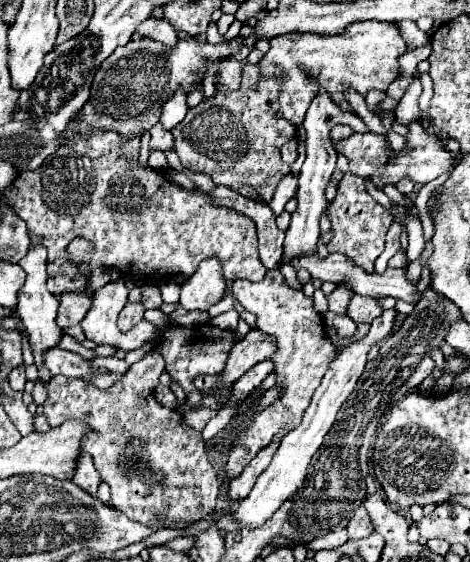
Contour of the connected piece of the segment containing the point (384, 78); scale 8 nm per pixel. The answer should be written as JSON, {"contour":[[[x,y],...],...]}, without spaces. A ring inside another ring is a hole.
{"contour":[[[360,21],[350,25],[346,33],[340,35],[316,37],[310,33],[288,33],[274,37],[270,41],[270,51],[262,57],[258,67],[262,79],[280,81],[278,117],[288,119],[298,127],[304,121],[312,97],[316,97],[320,89],[324,89],[336,105],[342,105],[342,109],[356,113],[346,99],[346,91],[354,89],[364,97],[370,89],[386,91],[388,85],[400,75],[398,57],[404,53],[406,43],[400,37],[396,25],[384,21]],[[312,69],[316,71],[316,77],[308,75]]]}

